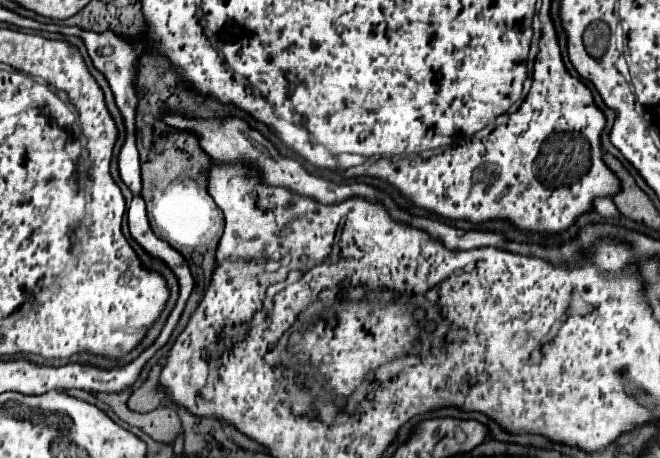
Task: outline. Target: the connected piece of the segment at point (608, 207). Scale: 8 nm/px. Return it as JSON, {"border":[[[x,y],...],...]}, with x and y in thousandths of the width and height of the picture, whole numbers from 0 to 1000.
{"border":[[[905,432],[900,439],[902,459],[917,476],[933,476],[939,469],[924,432]]]}

